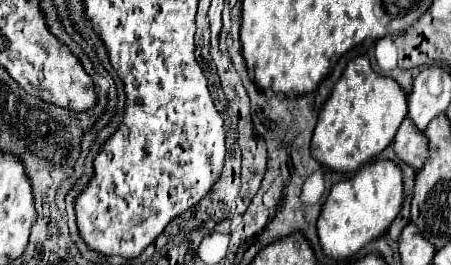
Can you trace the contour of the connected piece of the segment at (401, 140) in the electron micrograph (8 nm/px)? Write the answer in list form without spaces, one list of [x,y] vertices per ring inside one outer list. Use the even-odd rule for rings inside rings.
[[[408,117],[402,121],[402,127],[394,137],[394,151],[404,163],[412,165],[414,169],[422,169],[424,161],[428,159],[430,151],[426,135],[418,131]]]

